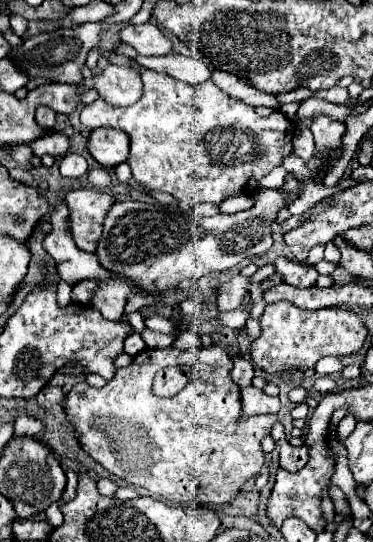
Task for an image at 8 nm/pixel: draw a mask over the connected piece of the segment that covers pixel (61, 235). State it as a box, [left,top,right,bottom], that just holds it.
[44,201,118,285]

